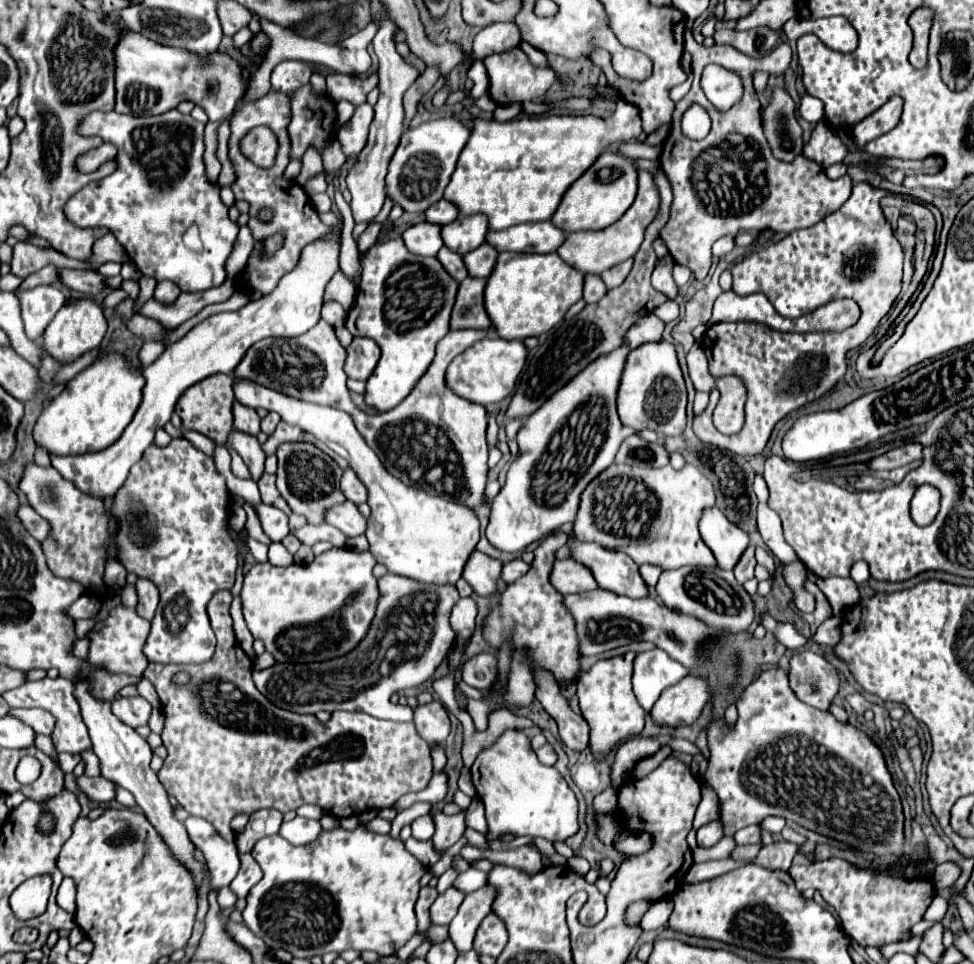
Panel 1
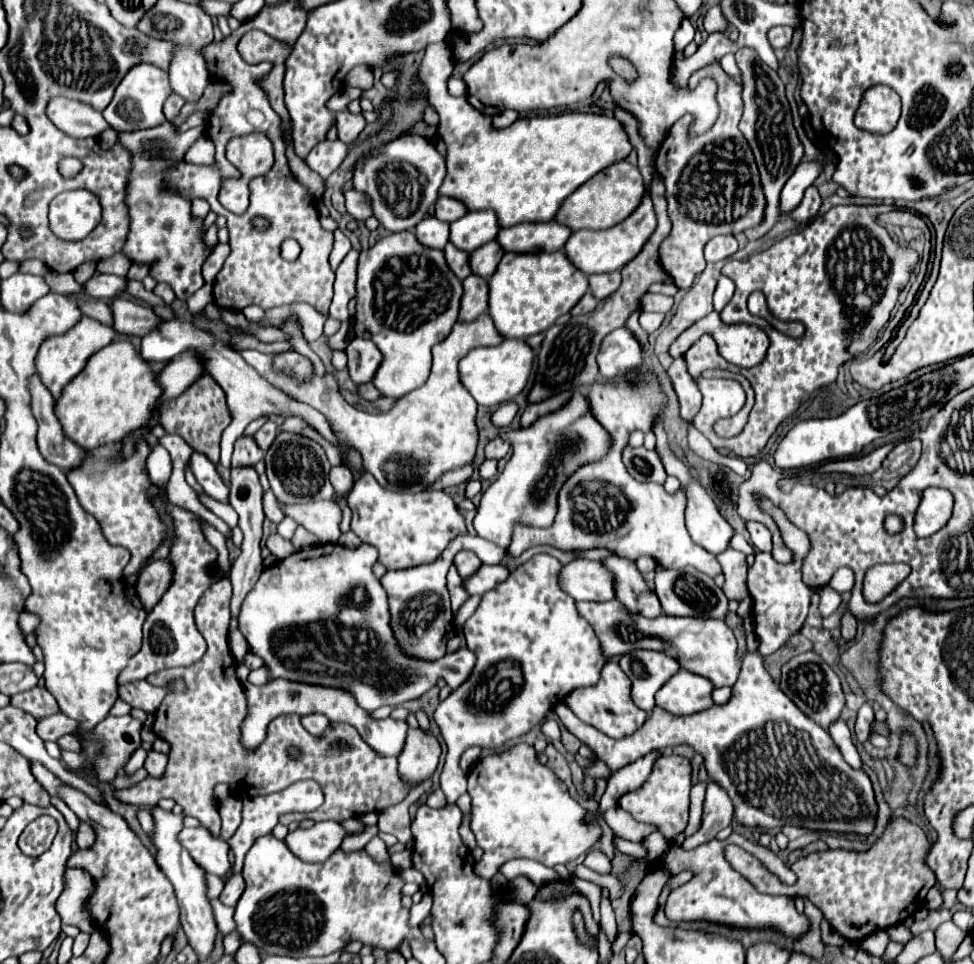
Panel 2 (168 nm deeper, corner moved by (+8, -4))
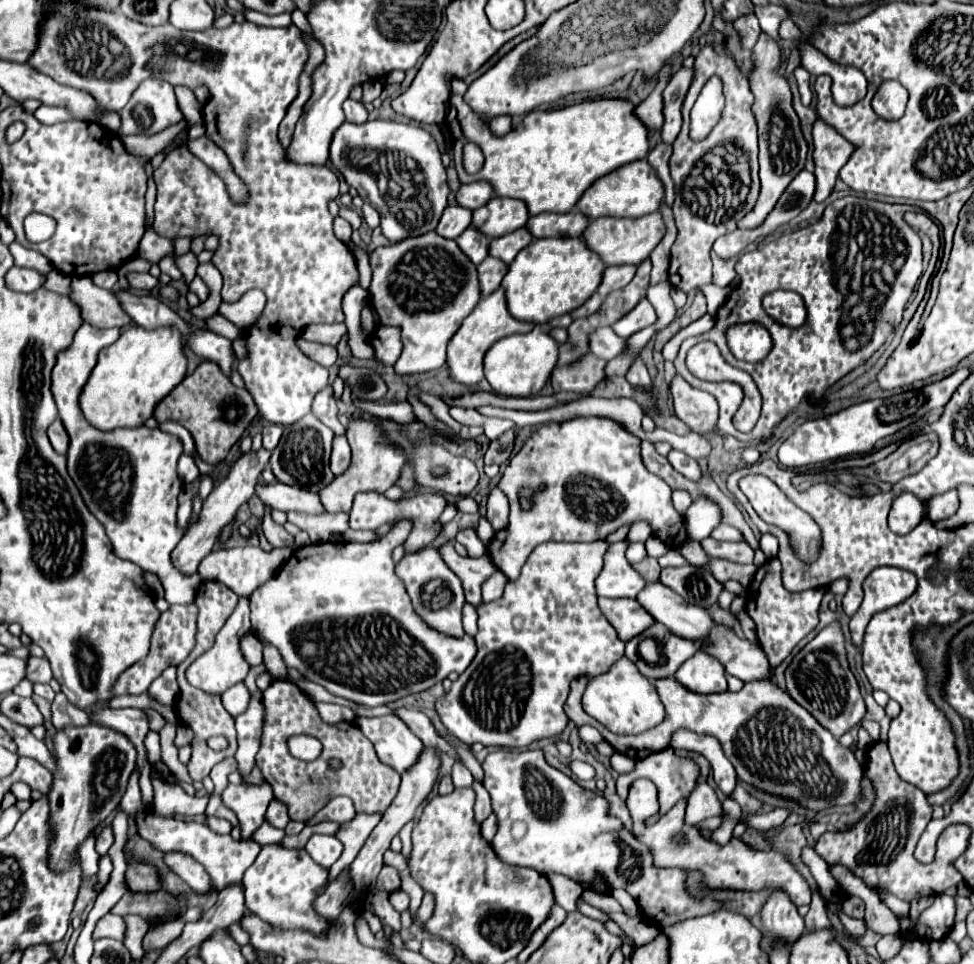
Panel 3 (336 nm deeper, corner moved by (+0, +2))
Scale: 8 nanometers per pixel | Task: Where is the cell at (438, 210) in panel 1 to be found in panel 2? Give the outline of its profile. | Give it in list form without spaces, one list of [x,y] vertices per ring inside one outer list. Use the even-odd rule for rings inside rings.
[[[439,197],[437,205],[435,205],[435,217],[447,223],[453,223],[457,219],[461,219],[463,215],[467,215],[467,207],[463,201],[453,199],[453,197]]]

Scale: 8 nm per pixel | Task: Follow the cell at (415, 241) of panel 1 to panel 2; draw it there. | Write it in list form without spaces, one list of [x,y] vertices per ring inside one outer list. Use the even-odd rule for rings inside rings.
[[[427,217],[417,225],[415,235],[425,247],[443,249],[449,241],[449,223],[439,221],[437,217]]]

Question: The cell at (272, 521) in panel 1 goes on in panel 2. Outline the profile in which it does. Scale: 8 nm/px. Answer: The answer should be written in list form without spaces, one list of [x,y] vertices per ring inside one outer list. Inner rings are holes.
[[[193,453],[193,455],[191,455],[191,461],[189,461],[189,467],[191,467],[191,471],[193,471],[197,483],[203,487],[203,491],[205,491],[207,495],[211,495],[211,497],[217,499],[217,501],[227,503],[229,489],[223,485],[221,477],[219,477],[217,471],[215,471],[215,465],[209,463],[209,459],[205,459],[205,455]]]

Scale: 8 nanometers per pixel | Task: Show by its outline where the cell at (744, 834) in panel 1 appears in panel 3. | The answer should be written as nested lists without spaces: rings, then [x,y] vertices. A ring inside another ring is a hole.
[[[679,801],[675,809],[661,815],[655,825],[645,825],[649,817],[655,813],[647,807],[637,813],[637,809],[629,809],[633,819],[633,833],[635,837],[649,847],[653,853],[653,861],[657,867],[681,867],[687,871],[701,871],[703,873],[703,885],[707,889],[733,889],[733,891],[763,891],[763,889],[783,889],[783,893],[789,895],[789,899],[795,905],[809,905],[811,901],[811,887],[803,879],[803,875],[785,859],[779,851],[759,851],[751,845],[747,845],[741,837],[733,837],[726,845],[717,845],[701,837],[701,833],[695,827],[689,827],[683,823],[685,815],[685,801]],[[675,833],[683,835],[683,843],[673,841]]]

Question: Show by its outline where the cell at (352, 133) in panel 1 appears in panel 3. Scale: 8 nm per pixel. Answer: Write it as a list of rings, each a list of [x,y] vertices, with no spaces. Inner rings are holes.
[[[347,99],[343,103],[343,111],[345,111],[345,117],[349,123],[355,123],[355,125],[361,125],[367,121],[367,109],[361,101],[355,101],[355,99]]]

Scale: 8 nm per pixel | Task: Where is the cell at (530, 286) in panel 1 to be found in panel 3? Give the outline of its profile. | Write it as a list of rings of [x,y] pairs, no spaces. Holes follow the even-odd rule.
[[[581,237],[535,239],[509,265],[501,287],[507,295],[507,309],[517,321],[545,325],[551,319],[581,307],[599,287],[603,261],[593,253]]]

